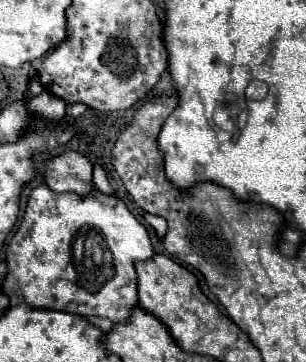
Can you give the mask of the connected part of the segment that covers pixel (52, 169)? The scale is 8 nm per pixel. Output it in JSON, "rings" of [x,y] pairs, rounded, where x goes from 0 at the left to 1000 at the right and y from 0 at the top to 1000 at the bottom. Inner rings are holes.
{"rings":[[[219,417],[147,450],[147,500],[180,533],[291,539],[304,511],[304,456],[245,417]]]}

